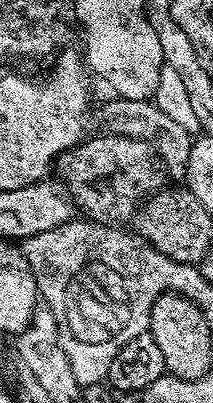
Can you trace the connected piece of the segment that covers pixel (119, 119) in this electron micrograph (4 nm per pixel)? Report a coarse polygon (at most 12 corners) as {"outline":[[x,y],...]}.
{"outline":[[145,96],[110,97],[104,133],[152,145],[181,180],[194,135]]}

